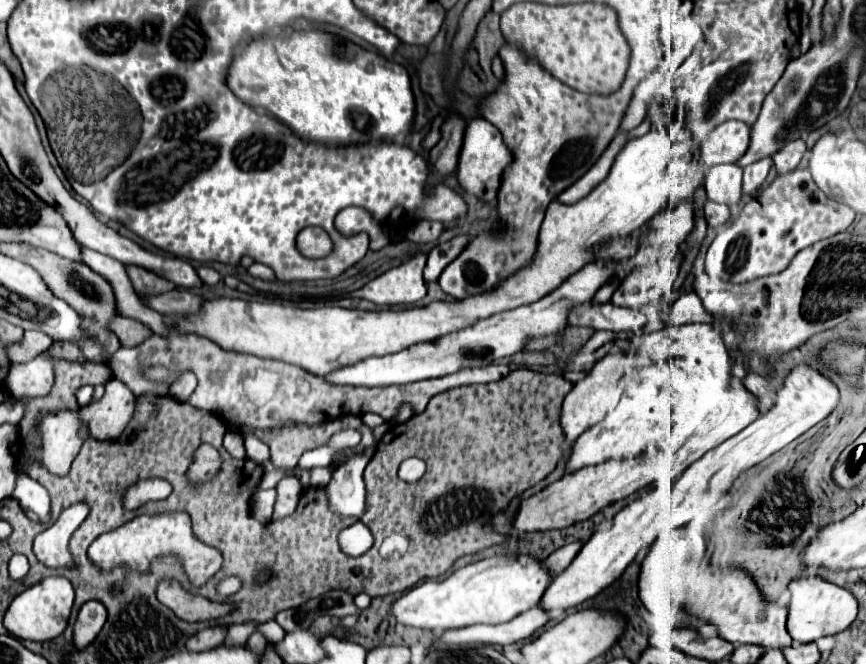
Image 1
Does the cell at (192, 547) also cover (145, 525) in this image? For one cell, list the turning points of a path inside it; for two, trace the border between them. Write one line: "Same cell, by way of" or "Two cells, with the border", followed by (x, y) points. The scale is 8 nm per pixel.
Same cell, by way of (164, 539)

